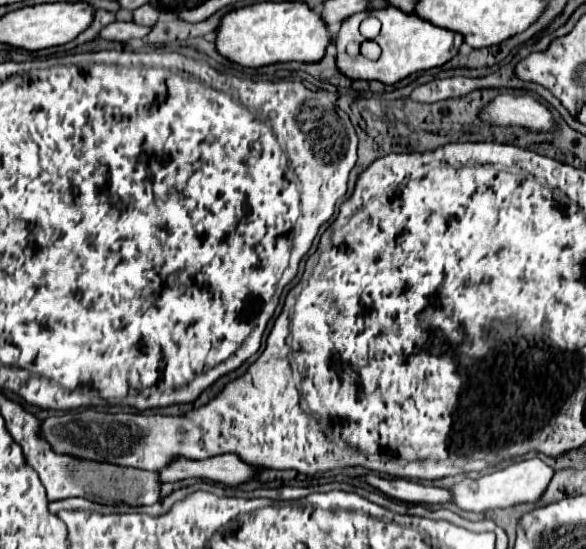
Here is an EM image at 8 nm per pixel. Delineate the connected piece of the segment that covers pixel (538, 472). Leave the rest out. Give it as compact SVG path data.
M530 458L530 460L512 462L506 468L484 474L480 478L464 478L460 484L450 488L450 494L452 494L452 502L460 510L486 512L494 508L508 508L522 502L536 502L546 490L552 474L554 474L554 468L550 468L546 462L542 462L540 458Z

